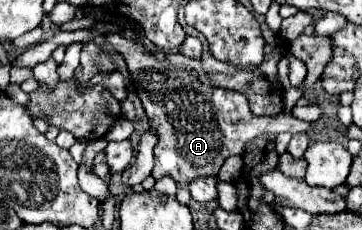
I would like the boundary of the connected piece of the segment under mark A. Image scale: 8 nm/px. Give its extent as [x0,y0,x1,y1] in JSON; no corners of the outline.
[108,34,310,188]

